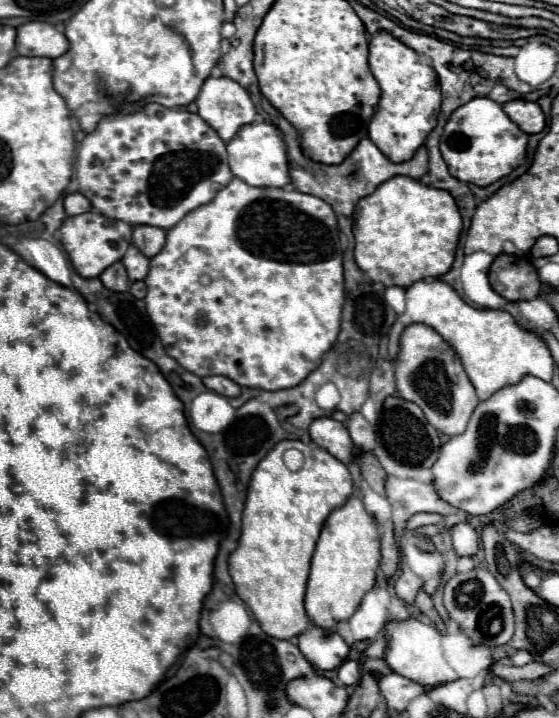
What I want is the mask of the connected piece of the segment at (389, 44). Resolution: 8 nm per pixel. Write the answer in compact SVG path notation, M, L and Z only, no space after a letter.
M388 32L372 34L368 46L370 46L370 70L382 90L380 102L376 104L376 112L368 128L368 136L392 162L410 160L436 126L442 100L438 76L430 64L420 62L418 54L412 48L400 44L400 40L396 40Z

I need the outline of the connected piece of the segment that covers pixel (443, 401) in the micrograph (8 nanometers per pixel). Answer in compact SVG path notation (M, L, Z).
M410 324L404 328L400 336L400 352L394 360L394 372L398 394L404 400L416 402L436 430L448 436L456 436L466 430L470 414L480 400L464 372L460 356L434 328L426 324Z

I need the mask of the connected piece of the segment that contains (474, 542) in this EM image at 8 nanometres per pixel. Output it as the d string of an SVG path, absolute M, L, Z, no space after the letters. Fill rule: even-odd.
M458 522L450 528L454 550L460 556L472 556L476 554L480 546L480 532L470 524L470 522Z

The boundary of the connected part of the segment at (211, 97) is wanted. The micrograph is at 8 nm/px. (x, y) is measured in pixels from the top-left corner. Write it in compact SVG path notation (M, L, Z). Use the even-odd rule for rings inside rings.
M228 76L208 78L196 98L198 114L228 142L240 126L256 120L256 106L244 86Z

